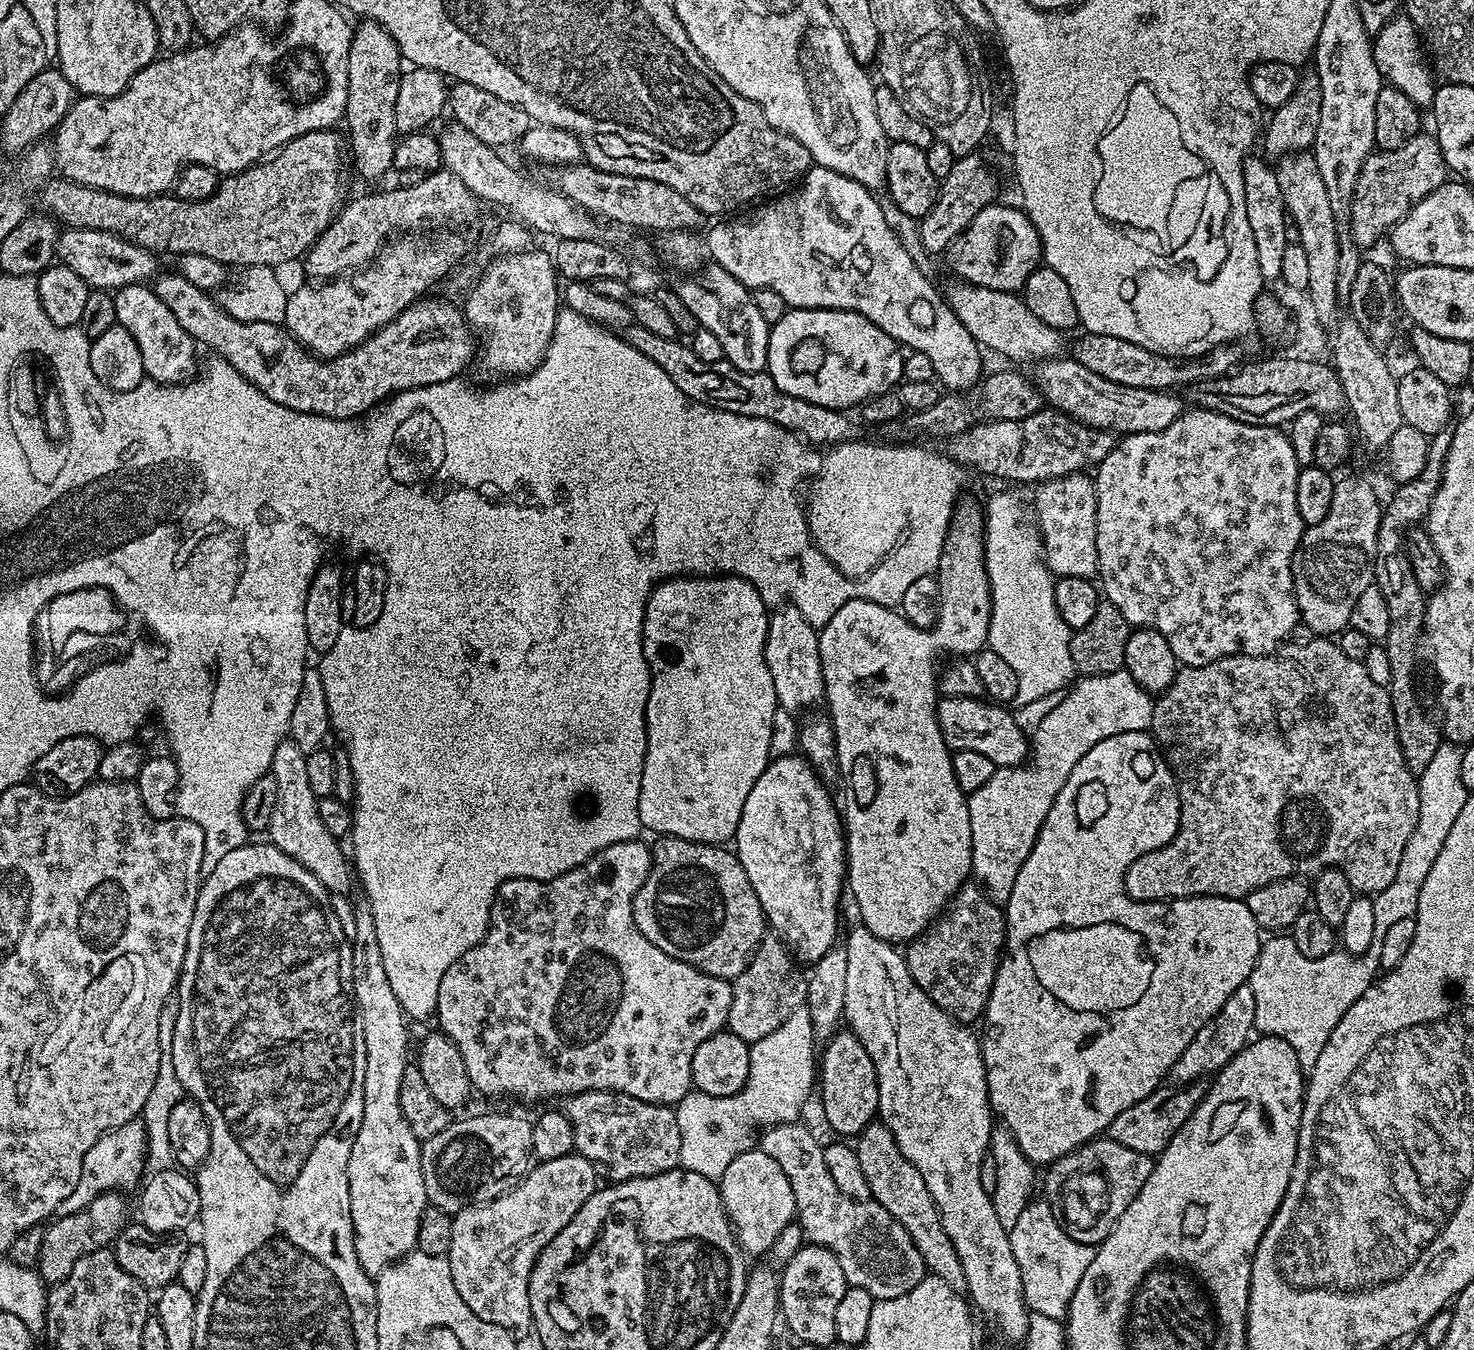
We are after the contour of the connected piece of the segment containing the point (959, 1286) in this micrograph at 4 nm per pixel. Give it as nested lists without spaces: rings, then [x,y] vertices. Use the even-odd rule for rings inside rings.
[[[882,1122],[867,1124],[855,1137],[854,1147],[858,1154],[858,1162],[862,1162],[862,1174],[866,1174],[866,1182],[871,1199],[877,1200],[910,1234],[914,1246],[918,1246],[918,1254],[922,1254],[927,1271],[931,1275],[946,1282],[956,1293],[967,1293],[966,1273],[962,1270],[962,1262],[958,1258],[958,1250],[950,1242],[946,1230],[940,1221],[934,1198],[930,1190],[926,1190],[926,1182],[922,1182],[922,1174],[914,1170],[914,1162],[898,1150],[898,1142],[894,1142],[894,1134]]]

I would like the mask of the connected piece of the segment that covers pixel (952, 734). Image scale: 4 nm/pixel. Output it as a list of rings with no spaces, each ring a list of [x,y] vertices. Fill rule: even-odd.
[[[944,696],[936,705],[936,717],[940,719],[948,748],[957,752],[975,750],[977,754],[986,754],[990,762],[1002,768],[1014,768],[1029,759],[1029,737],[1018,728],[1007,707],[974,696]]]

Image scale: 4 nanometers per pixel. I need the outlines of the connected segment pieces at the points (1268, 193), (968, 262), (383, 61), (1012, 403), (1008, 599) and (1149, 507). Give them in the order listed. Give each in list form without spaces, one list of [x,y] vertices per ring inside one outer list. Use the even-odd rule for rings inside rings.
[[[1256,154],[1249,155],[1242,166],[1246,218],[1250,221],[1250,230],[1254,233],[1254,247],[1258,249],[1258,270],[1264,281],[1276,282],[1280,280],[1282,274],[1282,254],[1290,243],[1288,239],[1290,221],[1286,202],[1282,198],[1282,186],[1278,186],[1275,167],[1267,159],[1257,156]]]
[[[993,202],[990,206],[982,209],[974,217],[974,222],[970,222],[970,226],[966,226],[966,230],[962,230],[959,238],[948,245],[946,257],[948,256],[948,264],[952,267],[952,272],[956,275],[953,277],[957,281],[974,286],[986,286],[990,290],[1019,293],[1024,287],[1026,278],[1030,278],[1030,274],[1035,268],[1041,267],[1042,245],[1040,235],[1034,226],[1034,222],[1030,222],[1030,218],[1024,213],[1023,207],[1011,208],[1008,204],[1000,203]]]
[[[361,19],[355,25],[348,55],[348,89],[343,123],[348,124],[350,156],[356,159],[356,172],[364,180],[380,180],[393,171],[398,86],[402,75],[402,57],[394,38],[378,22]]]
[[[990,372],[983,377],[981,383],[967,392],[941,394],[938,402],[930,406],[930,410],[908,412],[891,425],[890,432],[904,440],[911,436],[933,436],[942,442],[949,436],[967,432],[975,424],[982,424],[985,420],[1021,420],[1030,418],[1045,407],[1046,401],[1041,396],[1040,389],[1029,377],[1027,380],[1020,372]]]
[[[1000,492],[986,503],[984,517],[984,569],[988,571],[988,581],[992,591],[992,613],[987,647],[1000,655],[1010,665],[1010,670],[1018,674],[1018,694],[1015,703],[1022,705],[1045,697],[1059,688],[1067,689],[1072,676],[1077,675],[1074,658],[1070,658],[1070,642],[1073,629],[1062,622],[1058,606],[1054,604],[1054,573],[1044,563],[1040,533],[1035,527],[1024,525],[1024,508],[1012,492]]]
[[[1193,407],[1191,410],[1183,411],[1178,419],[1171,422],[1166,429],[1154,430],[1150,433],[1130,433],[1117,439],[1115,446],[1110,450],[1110,454],[1106,454],[1106,458],[1094,472],[1096,497],[1098,498],[1098,534],[1096,535],[1096,541],[1098,542],[1098,584],[1102,589],[1103,599],[1109,604],[1118,606],[1118,610],[1122,610],[1122,618],[1126,618],[1129,626],[1158,630],[1158,634],[1162,634],[1162,638],[1166,638],[1166,642],[1170,642],[1170,650],[1174,650],[1177,661],[1190,668],[1206,666],[1210,662],[1221,660],[1227,656],[1268,656],[1271,652],[1276,651],[1281,644],[1291,637],[1288,635],[1295,630],[1296,624],[1298,628],[1301,623],[1300,611],[1296,605],[1296,595],[1294,594],[1294,578],[1292,577],[1292,560],[1296,556],[1296,548],[1300,544],[1300,539],[1306,527],[1302,518],[1299,517],[1297,505],[1297,485],[1301,467],[1301,464],[1296,461],[1294,446],[1279,427],[1267,428],[1265,424],[1238,422],[1234,418],[1226,418],[1226,414],[1218,414],[1205,408]]]

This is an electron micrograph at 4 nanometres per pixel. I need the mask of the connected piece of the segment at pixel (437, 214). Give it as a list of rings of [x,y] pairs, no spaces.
[[[447,170],[425,174],[418,186],[393,186],[389,192],[356,196],[347,204],[348,201],[337,211],[332,225],[303,257],[302,265],[312,275],[309,277],[317,281],[327,282],[367,265],[393,234],[408,234],[411,228],[428,228],[431,224],[464,224],[475,218],[478,207],[476,195],[466,186],[466,182],[462,182],[458,174]]]

